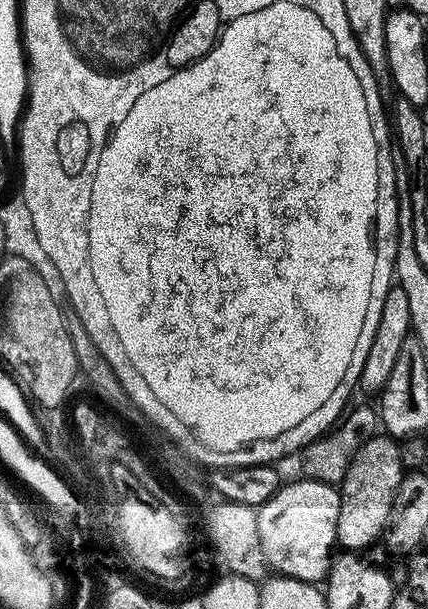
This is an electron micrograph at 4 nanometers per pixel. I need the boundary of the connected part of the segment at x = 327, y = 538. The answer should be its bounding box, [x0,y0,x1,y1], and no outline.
[257,479,341,583]

